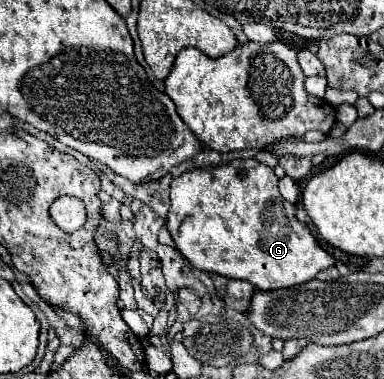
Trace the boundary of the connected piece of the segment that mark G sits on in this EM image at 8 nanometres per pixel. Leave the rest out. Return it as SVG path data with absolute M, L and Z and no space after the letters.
M253 158L233 160L217 168L189 170L171 182L171 208L167 214L167 230L173 236L175 248L197 270L221 274L235 280L247 280L257 290L279 290L305 284L313 280L321 270L327 270L335 264L333 256L317 244L309 228L297 220L295 212L295 204L287 202L279 194L273 168Z

